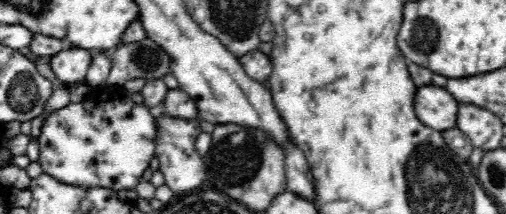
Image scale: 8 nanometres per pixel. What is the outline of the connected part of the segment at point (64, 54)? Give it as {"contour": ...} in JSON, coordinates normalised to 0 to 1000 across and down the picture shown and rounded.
{"contour":[[[144,220],[103,257],[97,304],[105,350],[132,393],[166,379],[180,290],[176,234]]]}

